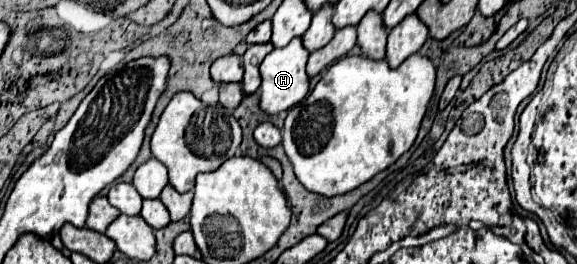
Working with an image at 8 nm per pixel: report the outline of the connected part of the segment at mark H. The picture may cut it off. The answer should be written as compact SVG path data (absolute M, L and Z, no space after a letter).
M294 37L286 47L274 49L264 57L260 63L260 75L262 75L262 85L260 85L260 107L266 113L280 113L286 111L294 105L298 105L310 91L310 77L306 73L306 63L308 63L308 49L302 45L302 37Z

